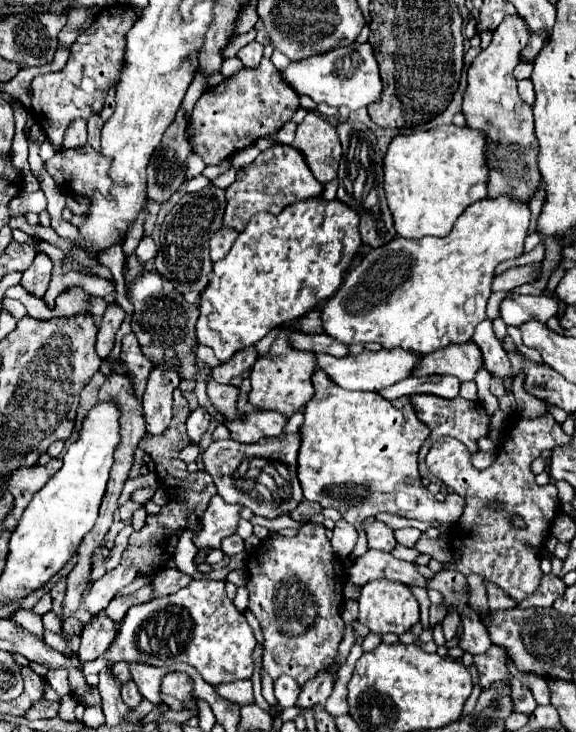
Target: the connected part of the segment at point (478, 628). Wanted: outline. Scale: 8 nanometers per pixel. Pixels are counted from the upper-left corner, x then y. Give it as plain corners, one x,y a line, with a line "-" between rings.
464,608
462,610
462,626
464,626
464,634
460,638
462,650
466,650
470,654
484,654
492,646
488,630
482,624
480,612
476,612
472,608

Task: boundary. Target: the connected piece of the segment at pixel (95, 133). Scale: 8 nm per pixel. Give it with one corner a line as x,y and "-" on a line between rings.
94,116
88,120
88,144
100,152
100,134
102,134
102,126
104,126
104,120
100,116

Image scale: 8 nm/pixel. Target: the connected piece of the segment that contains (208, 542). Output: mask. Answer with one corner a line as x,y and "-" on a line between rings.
216,494
202,514
204,528
200,530
200,534
194,536
194,544
198,548
220,548
222,538
236,532
240,522
240,510
240,504
230,504

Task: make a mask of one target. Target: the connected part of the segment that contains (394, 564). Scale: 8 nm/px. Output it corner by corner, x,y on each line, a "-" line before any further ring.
368,550
364,556
356,558
354,566
348,570
348,576
356,586
364,586
366,582
378,578
388,578
406,586
424,586
426,582
426,578
422,580
422,574
416,572
414,564
398,560
384,550

